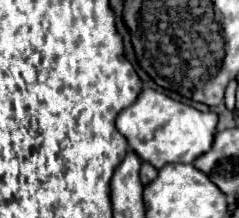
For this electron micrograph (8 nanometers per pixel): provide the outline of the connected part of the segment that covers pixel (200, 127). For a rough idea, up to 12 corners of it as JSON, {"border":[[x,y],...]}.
{"border":[[143,90],[117,120],[157,170],[209,152],[219,114]]}

